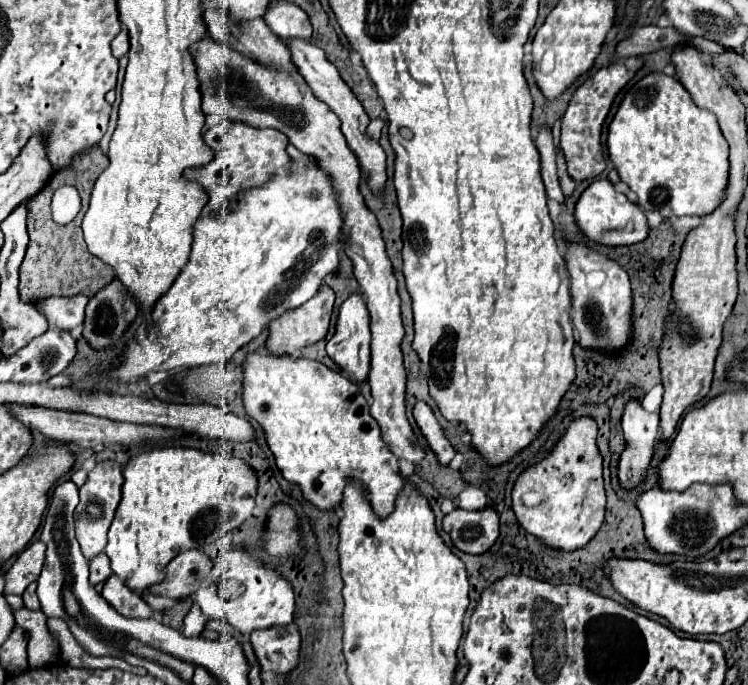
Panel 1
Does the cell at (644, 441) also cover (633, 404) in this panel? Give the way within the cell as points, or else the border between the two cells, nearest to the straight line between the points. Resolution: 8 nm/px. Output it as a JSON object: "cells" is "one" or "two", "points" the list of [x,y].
{"cells":"one","points":[[643,438]]}

